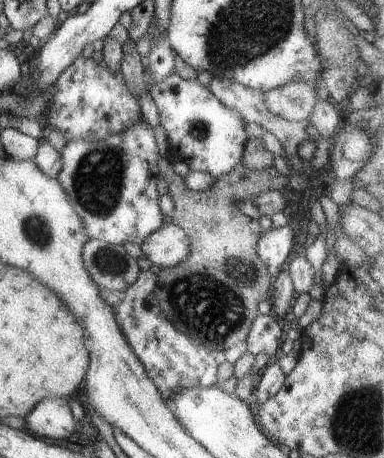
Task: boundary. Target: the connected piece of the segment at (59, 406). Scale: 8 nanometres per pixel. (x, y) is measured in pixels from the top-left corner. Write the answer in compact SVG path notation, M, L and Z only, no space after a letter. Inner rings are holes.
M48 398L40 401L29 415L26 415L26 428L32 431L36 438L66 439L79 428L74 421L68 398Z

